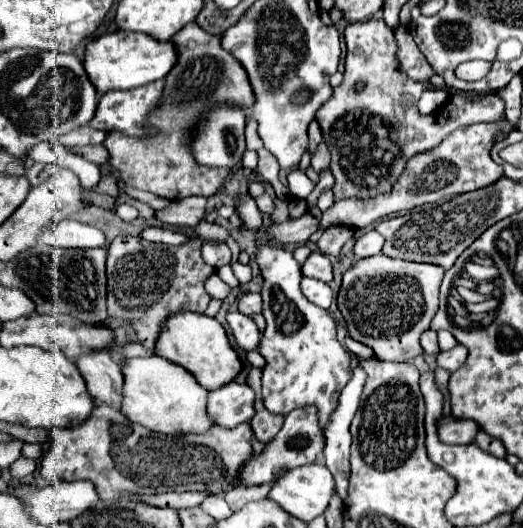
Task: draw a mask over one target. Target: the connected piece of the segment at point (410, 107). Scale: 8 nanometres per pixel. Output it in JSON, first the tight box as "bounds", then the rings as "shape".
{"bounds":[316,19,504,201],"shape":[[[368,19],[350,23],[344,31],[346,39],[346,71],[344,81],[332,91],[332,97],[316,113],[324,141],[332,153],[332,173],[336,177],[334,201],[340,199],[370,199],[390,193],[406,163],[424,151],[430,151],[444,141],[454,129],[500,121],[504,117],[504,101],[498,93],[449,98],[432,114],[422,115],[416,107],[424,91],[424,83],[408,79],[396,63],[394,31],[384,21]]]}

